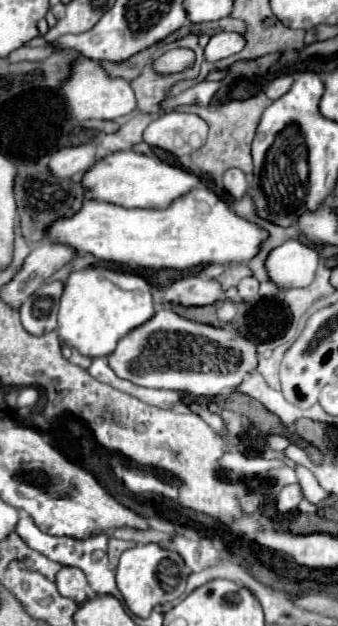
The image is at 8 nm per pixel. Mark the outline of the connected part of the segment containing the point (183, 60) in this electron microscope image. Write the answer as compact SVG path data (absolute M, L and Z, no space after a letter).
M176 47L176 49L170 49L166 53L162 53L160 57L152 59L150 65L154 69L156 75L164 77L164 75L172 75L172 73L182 73L186 69L190 69L196 61L196 55L192 49L186 49L186 47Z

